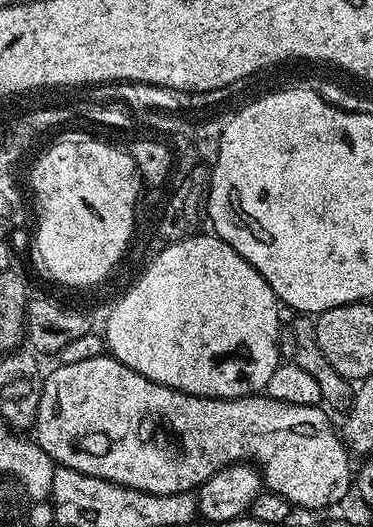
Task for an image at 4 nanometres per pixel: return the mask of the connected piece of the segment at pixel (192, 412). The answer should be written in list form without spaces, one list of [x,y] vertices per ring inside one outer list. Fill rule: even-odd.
[[[109,354],[87,358],[84,362],[58,364],[55,369],[51,376],[50,374],[47,375],[42,381],[42,393],[40,394],[36,423],[36,431],[38,430],[36,441],[51,456],[55,464],[63,468],[80,470],[84,474],[92,474],[96,478],[104,478],[108,482],[116,482],[120,486],[128,486],[152,494],[176,494],[181,492],[193,493],[205,480],[212,478],[212,474],[216,474],[222,468],[227,468],[230,464],[253,461],[261,475],[263,485],[269,491],[276,493],[277,496],[284,497],[295,508],[315,510],[329,509],[338,500],[344,498],[344,494],[347,494],[352,486],[351,453],[348,451],[343,437],[336,431],[335,425],[333,428],[330,425],[329,418],[322,413],[321,407],[292,406],[288,402],[276,402],[272,397],[265,394],[238,396],[234,400],[217,400],[211,396],[193,396],[187,392],[178,392],[175,388],[169,388],[144,378],[140,374],[136,374],[136,370],[124,366]]]

